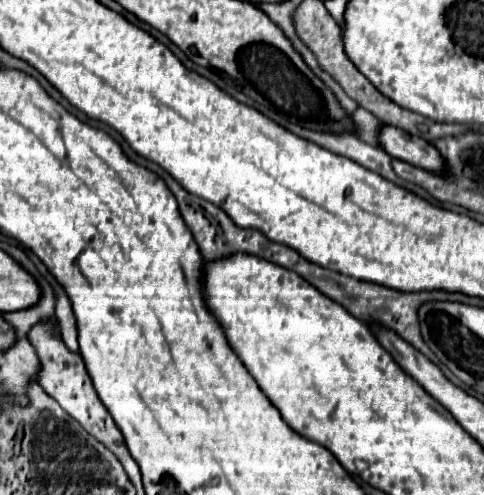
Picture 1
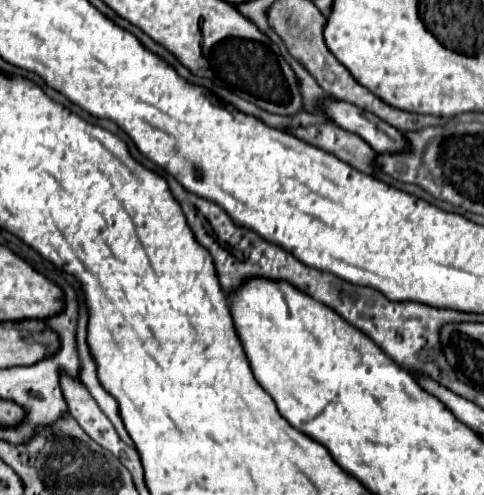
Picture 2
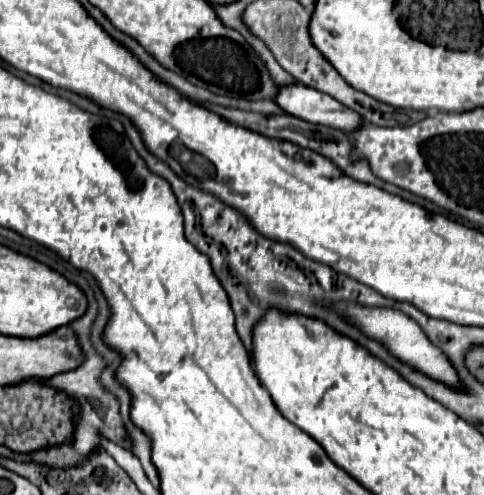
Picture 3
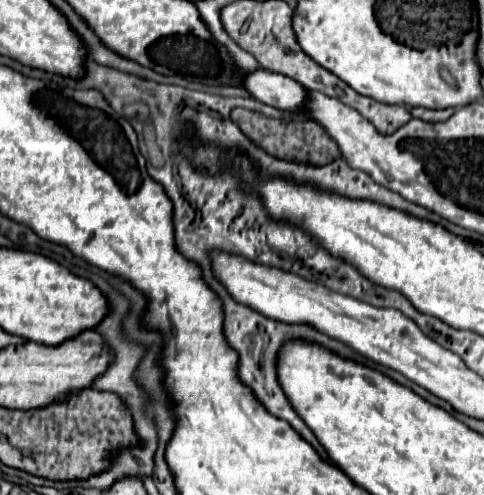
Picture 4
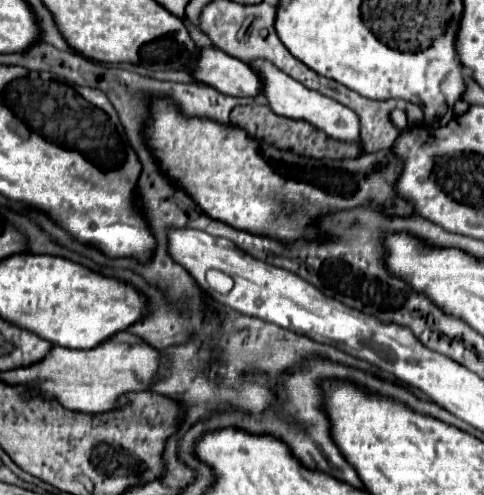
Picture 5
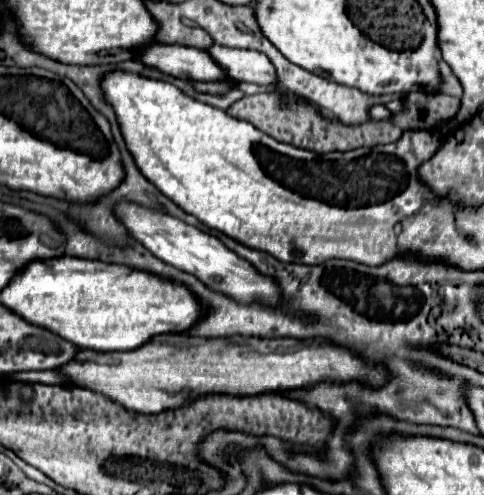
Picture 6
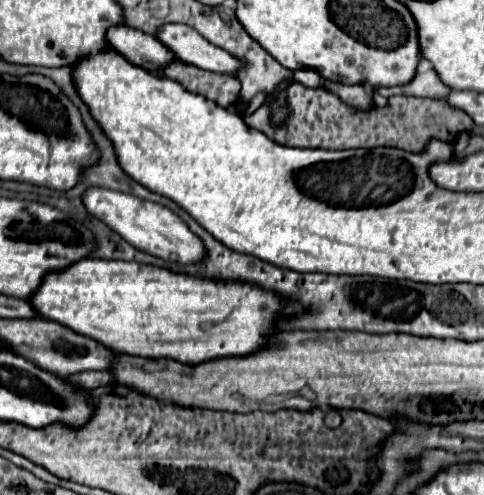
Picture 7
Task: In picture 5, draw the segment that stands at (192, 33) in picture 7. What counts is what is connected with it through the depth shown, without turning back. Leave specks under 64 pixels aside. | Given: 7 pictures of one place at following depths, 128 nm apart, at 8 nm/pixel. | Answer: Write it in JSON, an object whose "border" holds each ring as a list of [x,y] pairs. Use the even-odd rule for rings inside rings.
{"border":[[[256,60],[256,64],[250,64],[254,70],[258,70],[264,76],[264,96],[270,100],[270,108],[286,118],[304,118],[308,120],[312,126],[320,128],[322,132],[326,132],[328,136],[332,136],[334,140],[344,140],[344,142],[360,142],[360,118],[356,116],[356,112],[352,112],[350,108],[344,108],[344,104],[328,98],[328,96],[320,96],[320,92],[312,92],[308,88],[304,88],[300,82],[292,80],[288,74],[280,72],[276,66],[272,66],[266,60]]]}

